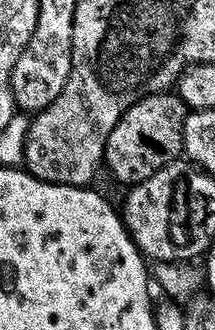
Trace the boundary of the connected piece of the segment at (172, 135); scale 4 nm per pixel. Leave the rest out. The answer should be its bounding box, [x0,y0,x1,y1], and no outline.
[104,92,189,186]

